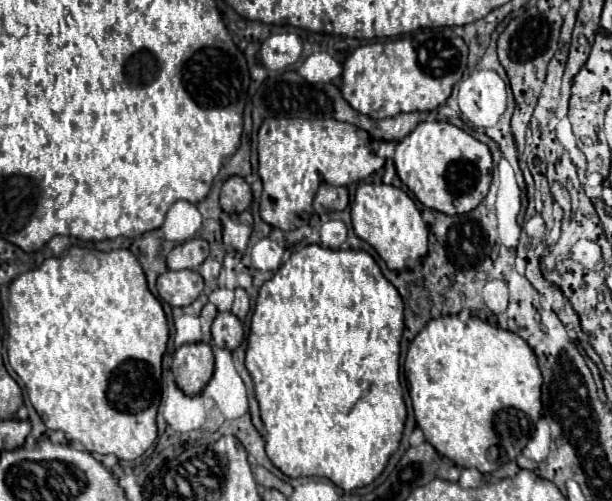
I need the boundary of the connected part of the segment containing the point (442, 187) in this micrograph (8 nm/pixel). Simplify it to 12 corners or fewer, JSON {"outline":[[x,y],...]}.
{"outline":[[446,121],[396,141],[400,181],[424,207],[476,209],[490,149]]}

